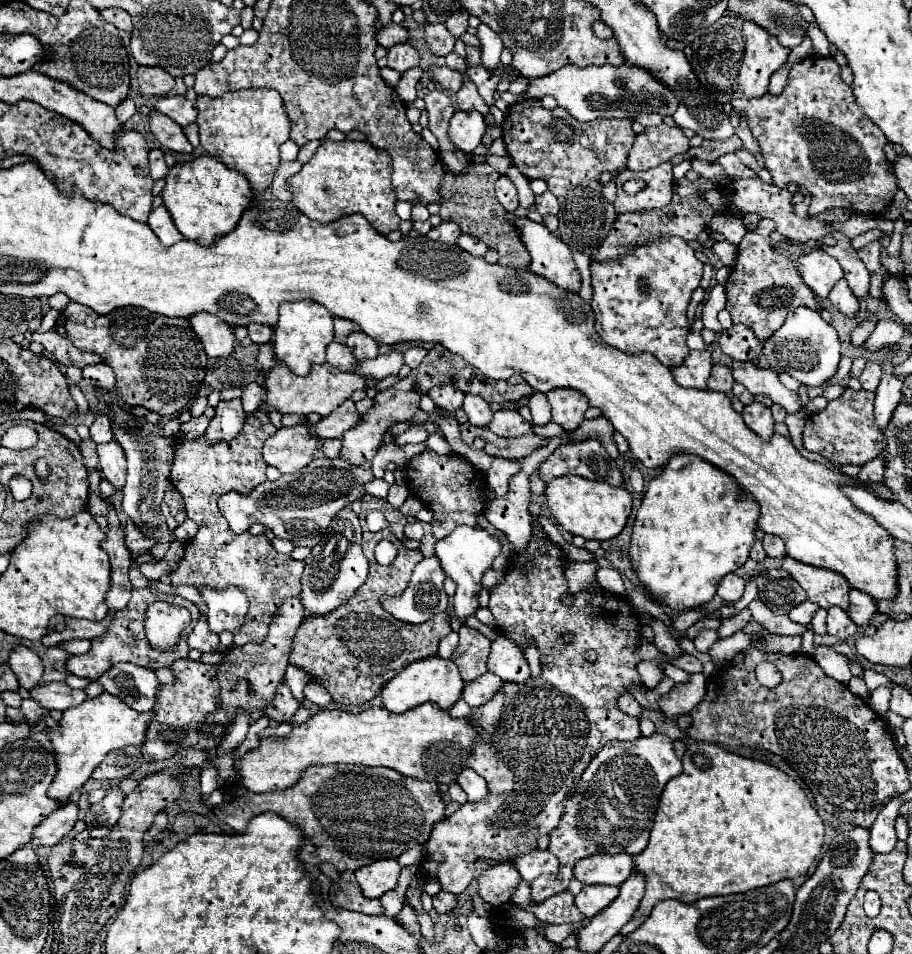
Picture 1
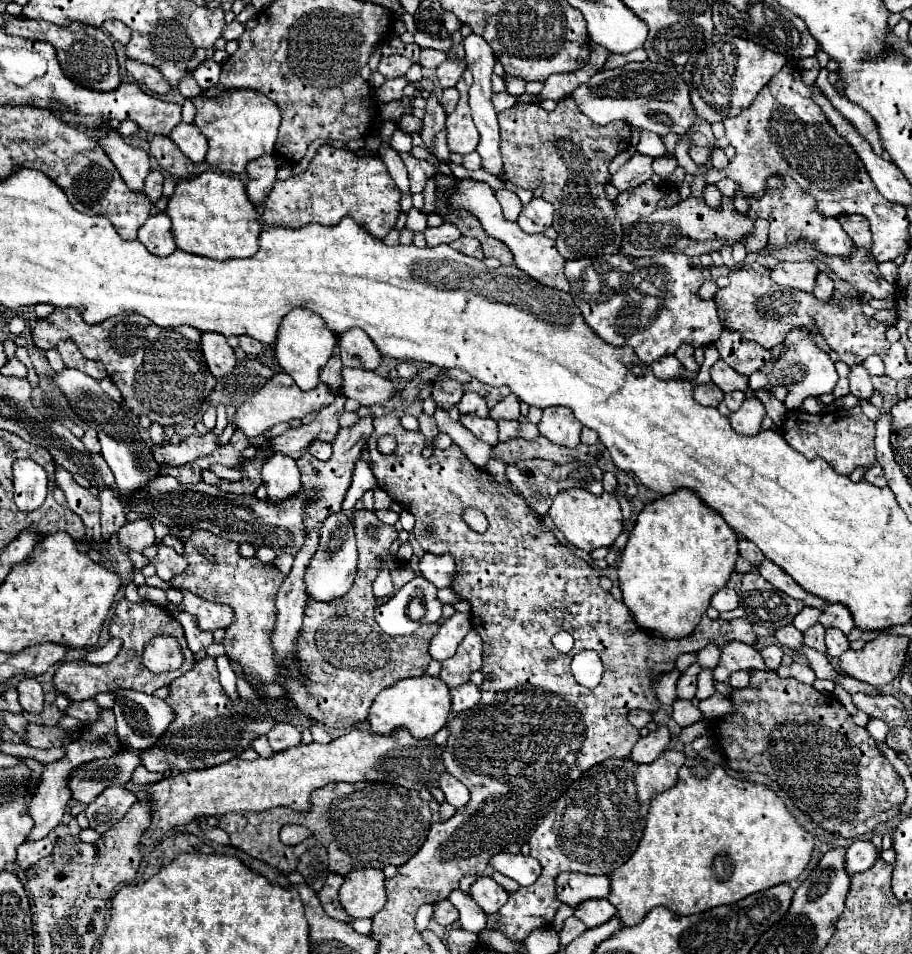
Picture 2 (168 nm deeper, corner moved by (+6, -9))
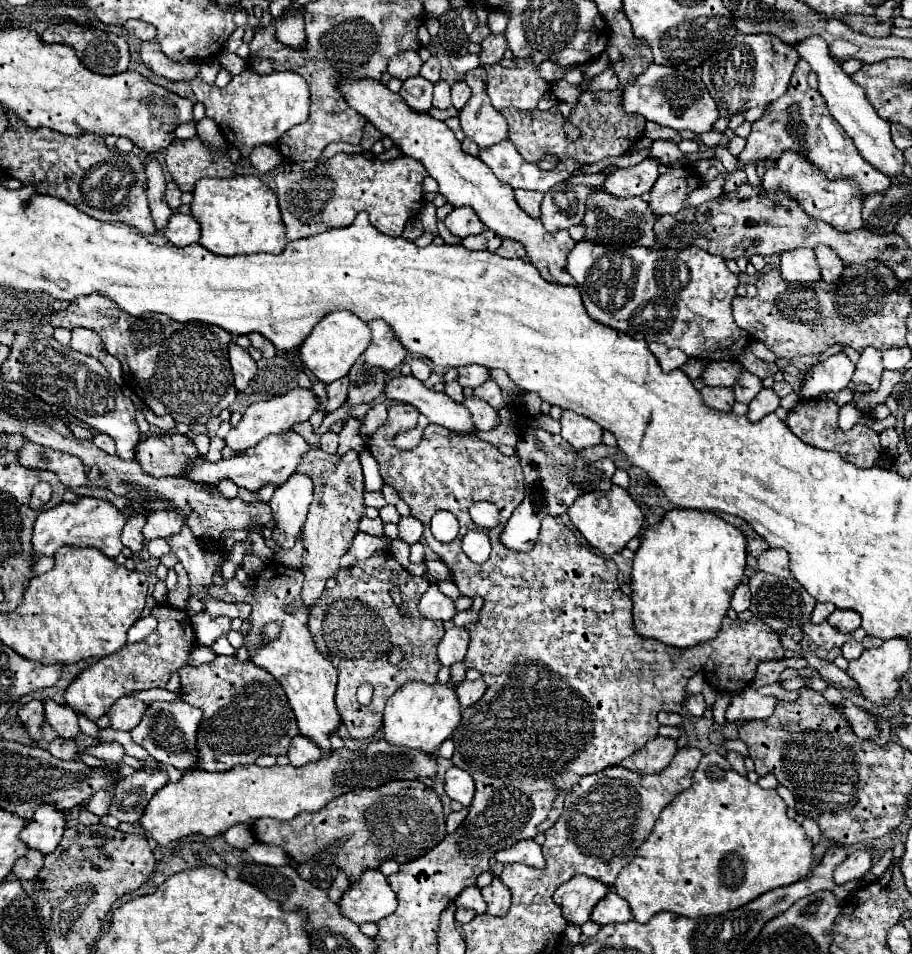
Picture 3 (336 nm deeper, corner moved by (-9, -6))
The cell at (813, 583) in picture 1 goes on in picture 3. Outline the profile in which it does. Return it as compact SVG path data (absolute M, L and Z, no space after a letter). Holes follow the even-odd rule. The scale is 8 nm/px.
M768 548L758 556L758 570L780 578L792 578L788 572L788 554L780 548Z

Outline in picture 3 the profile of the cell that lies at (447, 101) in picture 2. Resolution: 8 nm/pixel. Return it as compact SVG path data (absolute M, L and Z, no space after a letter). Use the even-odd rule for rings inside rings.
M456 82L456 84L452 86L452 104L454 104L458 110L462 110L464 104L468 102L468 98L470 98L470 88L468 88L468 84L466 84L466 82Z

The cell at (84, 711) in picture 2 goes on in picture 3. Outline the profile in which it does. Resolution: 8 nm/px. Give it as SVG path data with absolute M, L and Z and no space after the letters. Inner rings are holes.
M124 698L124 700L118 700L116 706L110 708L108 718L112 720L114 730L130 732L132 728L136 728L136 724L140 724L146 710L148 710L148 704L136 698Z

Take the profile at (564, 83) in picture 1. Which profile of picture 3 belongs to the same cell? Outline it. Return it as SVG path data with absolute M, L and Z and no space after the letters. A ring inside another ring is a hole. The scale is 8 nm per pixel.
M652 64L642 76L636 78L634 84L624 88L624 110L630 114L642 114L646 120L658 122L662 126L668 126L672 130L690 130L694 134L710 132L714 122L720 118L720 112L716 108L716 102L704 88L702 78L682 66L680 68L668 68L668 66L656 66Z

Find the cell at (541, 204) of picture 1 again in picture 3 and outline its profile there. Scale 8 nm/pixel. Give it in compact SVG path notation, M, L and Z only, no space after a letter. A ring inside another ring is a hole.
M562 182L564 186L552 188L552 192L546 192L546 198L542 202L542 224L548 232L568 230L570 226L582 224L582 218L586 214L586 202L596 192L594 186L582 186L582 184L570 184Z

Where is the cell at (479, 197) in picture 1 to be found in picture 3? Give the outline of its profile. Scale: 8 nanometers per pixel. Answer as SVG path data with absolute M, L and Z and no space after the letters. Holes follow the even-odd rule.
M504 238L502 240L502 246L496 252L500 256L504 256L504 258L524 258L526 256L524 248L516 240L510 240L510 238Z

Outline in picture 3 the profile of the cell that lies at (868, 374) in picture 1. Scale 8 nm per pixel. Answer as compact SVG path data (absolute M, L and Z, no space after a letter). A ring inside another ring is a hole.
M864 348L860 354L860 360L856 364L852 382L864 382L868 384L872 390L876 390L880 386L880 374L882 374L884 366L882 366L882 354L876 348Z

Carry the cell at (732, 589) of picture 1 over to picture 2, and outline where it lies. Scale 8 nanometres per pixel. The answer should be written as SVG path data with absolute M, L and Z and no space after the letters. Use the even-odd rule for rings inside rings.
M723 587L721 591L717 591L711 599L711 605L723 613L723 611L733 611L735 607L739 607L739 595L735 593L735 589L729 589L729 587Z

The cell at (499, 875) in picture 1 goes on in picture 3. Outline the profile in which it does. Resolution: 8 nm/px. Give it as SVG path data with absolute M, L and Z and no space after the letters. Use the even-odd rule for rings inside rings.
M494 878L490 886L482 888L482 896L484 902L488 904L486 914L490 916L504 916L510 908L510 892L504 888L504 884L500 884L500 878Z

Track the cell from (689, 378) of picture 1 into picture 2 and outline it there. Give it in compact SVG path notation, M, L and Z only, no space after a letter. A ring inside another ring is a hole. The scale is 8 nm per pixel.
M671 355L669 359L659 359L657 363L653 363L651 369L657 379L665 379L665 381L675 379L677 381L677 379L681 379L681 373L685 367L681 365L681 361L675 355Z

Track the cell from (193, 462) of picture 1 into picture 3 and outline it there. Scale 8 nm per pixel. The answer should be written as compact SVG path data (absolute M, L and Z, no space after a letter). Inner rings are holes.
M274 562L274 564L268 564L262 570L262 574L254 580L254 588L244 588L238 580L230 580L224 586L208 588L208 592L212 592L212 596L226 600L226 602L248 602L254 608L250 614L252 630L246 636L246 646L250 650L254 664L268 670L286 690L288 700L290 700L296 720L298 720L300 734L304 734L308 740L312 740L322 752L330 754L332 752L330 736L336 734L338 726L342 724L342 718L334 704L338 672L328 662L328 658L324 658L316 650L316 646L312 642L312 636L308 632L308 608L300 596L302 582L304 582L304 574L300 570L292 570L288 566ZM272 620L276 620L282 626L282 632L276 640L272 640L272 644L262 646L260 632L262 632L264 624L272 622Z

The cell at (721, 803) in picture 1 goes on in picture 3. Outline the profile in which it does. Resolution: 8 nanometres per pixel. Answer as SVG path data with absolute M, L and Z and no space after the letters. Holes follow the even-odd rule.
M710 752L702 756L692 786L662 810L650 836L638 848L636 858L618 874L614 890L630 904L638 922L648 922L662 910L698 918L736 910L768 890L804 880L810 866L812 842L804 834L804 828L786 816L786 804L776 790L764 790L752 784L732 770L720 752Z

